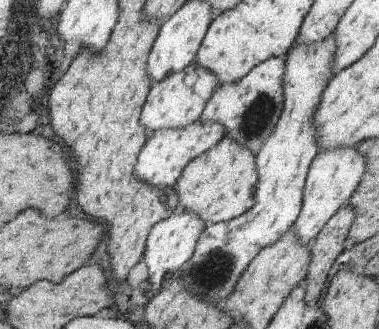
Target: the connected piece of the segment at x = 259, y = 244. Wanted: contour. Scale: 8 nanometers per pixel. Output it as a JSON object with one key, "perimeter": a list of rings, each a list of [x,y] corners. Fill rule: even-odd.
{"perimeter":[[[332,35],[313,44],[296,42],[286,55],[284,111],[276,130],[257,153],[259,182],[255,206],[236,219],[208,225],[193,258],[179,274],[183,288],[201,300],[225,303],[257,254],[279,242],[296,224],[304,207],[308,168],[319,154],[316,112],[332,78],[335,56],[336,37]]]}

